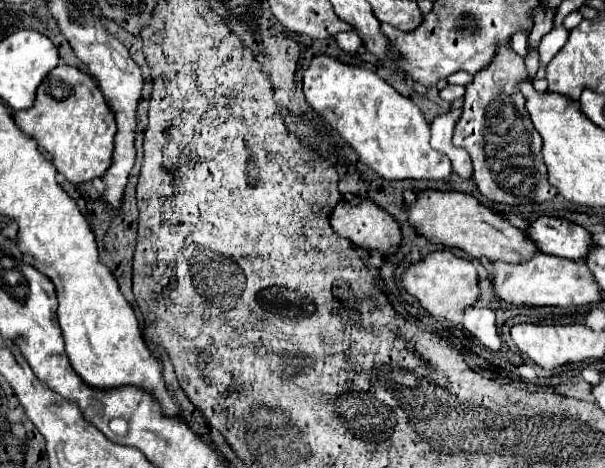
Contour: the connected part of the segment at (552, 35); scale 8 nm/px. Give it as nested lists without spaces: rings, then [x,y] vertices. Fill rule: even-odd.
[[[554,27],[548,35],[542,37],[542,43],[538,47],[540,67],[546,67],[550,63],[550,59],[556,55],[556,51],[560,51],[560,47],[566,43],[566,39],[568,39],[568,31],[564,27]]]

